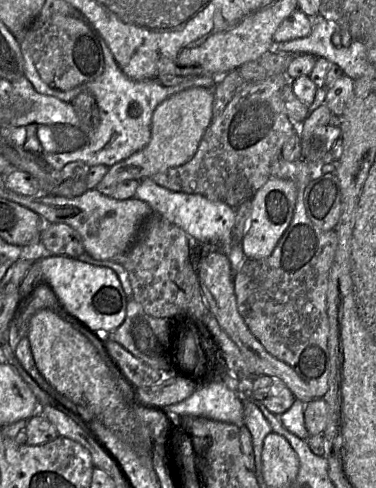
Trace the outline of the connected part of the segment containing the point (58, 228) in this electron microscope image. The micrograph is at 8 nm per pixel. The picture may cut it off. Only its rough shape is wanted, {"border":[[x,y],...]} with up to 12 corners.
{"border":[[45,223],[40,240],[53,255],[85,252],[80,234],[64,223]]}

